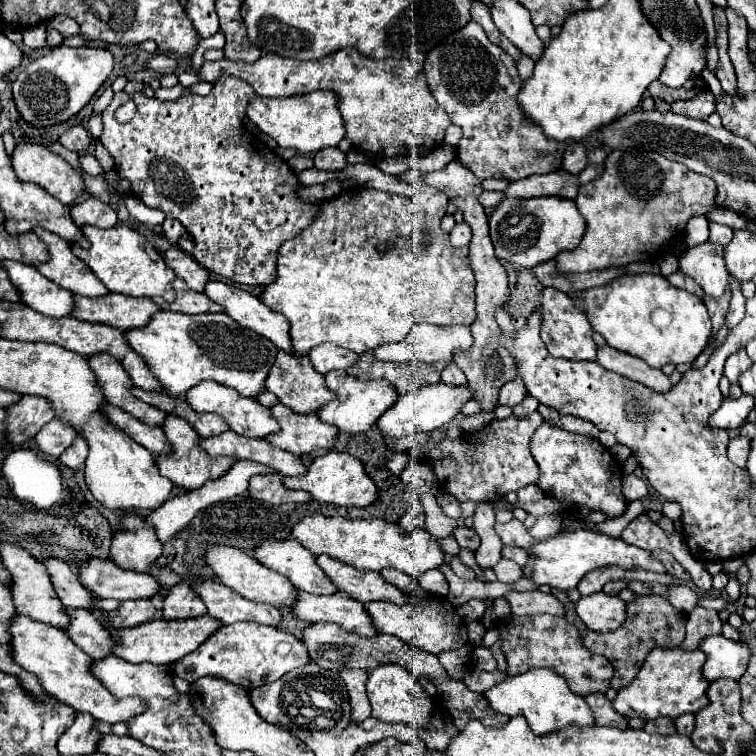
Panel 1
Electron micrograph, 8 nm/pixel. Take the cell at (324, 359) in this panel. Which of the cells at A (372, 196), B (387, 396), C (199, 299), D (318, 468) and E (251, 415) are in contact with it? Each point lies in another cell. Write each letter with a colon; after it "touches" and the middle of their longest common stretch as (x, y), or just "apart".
A: touches (336, 345)
B: touches (335, 370)
C: apart
D: apart
E: apart

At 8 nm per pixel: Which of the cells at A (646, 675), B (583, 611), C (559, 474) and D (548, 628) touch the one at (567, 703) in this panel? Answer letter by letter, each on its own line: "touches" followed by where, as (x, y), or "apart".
A: apart
B: apart
C: apart
D: touches (551, 670)

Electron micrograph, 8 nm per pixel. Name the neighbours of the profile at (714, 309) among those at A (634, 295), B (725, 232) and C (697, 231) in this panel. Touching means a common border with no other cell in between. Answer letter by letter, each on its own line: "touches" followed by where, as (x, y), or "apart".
A: touches (708, 315)
B: apart
C: apart

